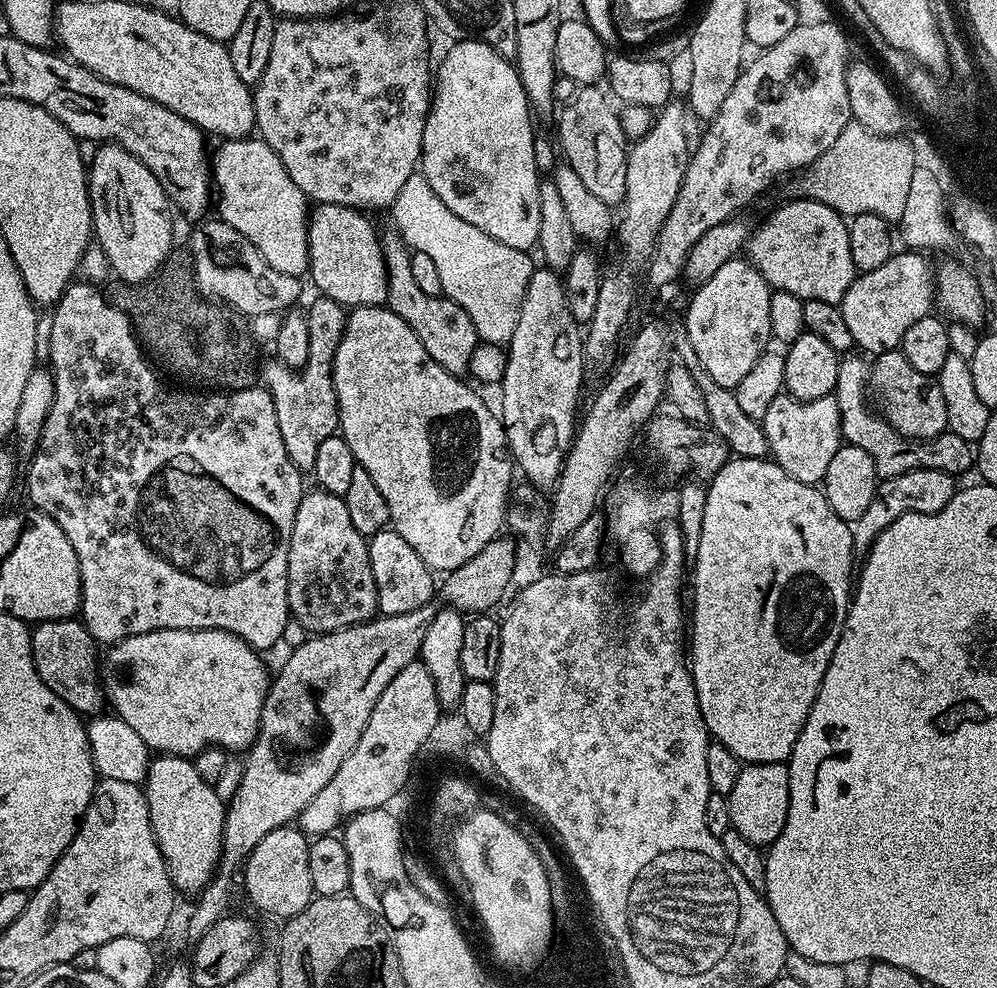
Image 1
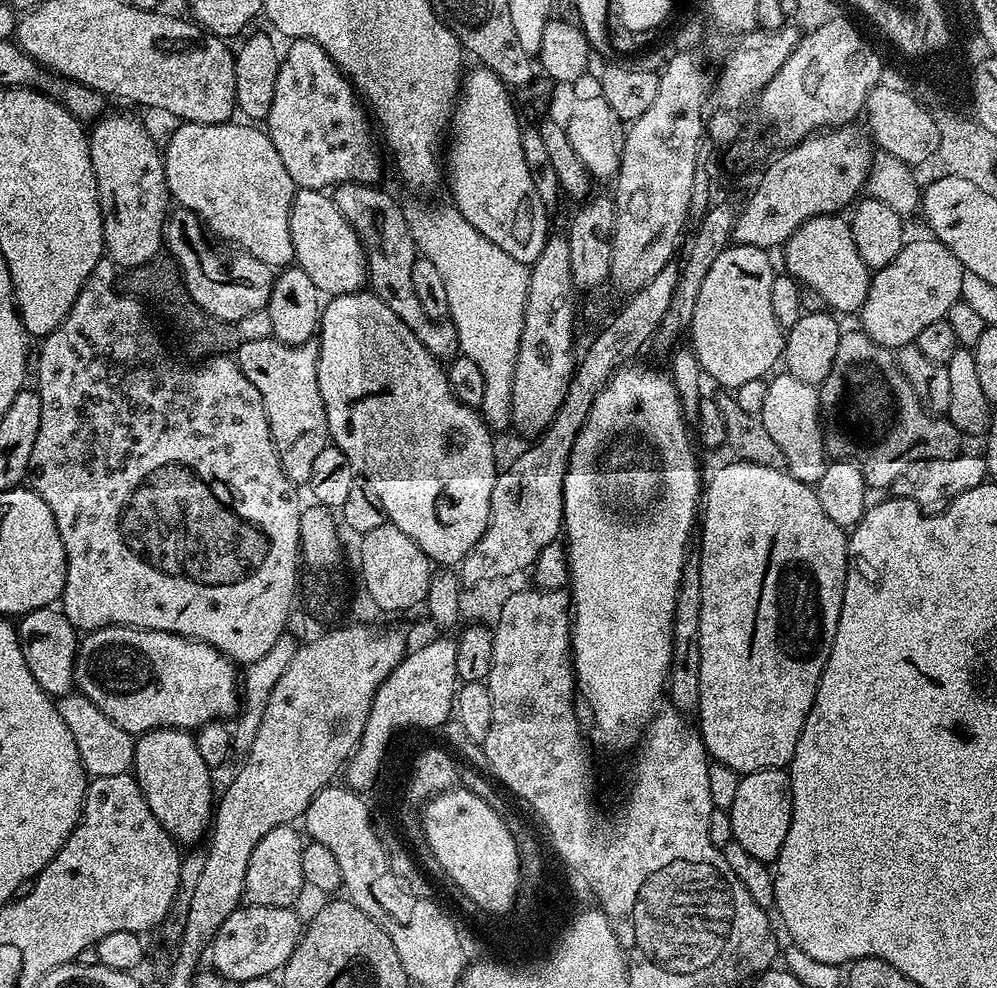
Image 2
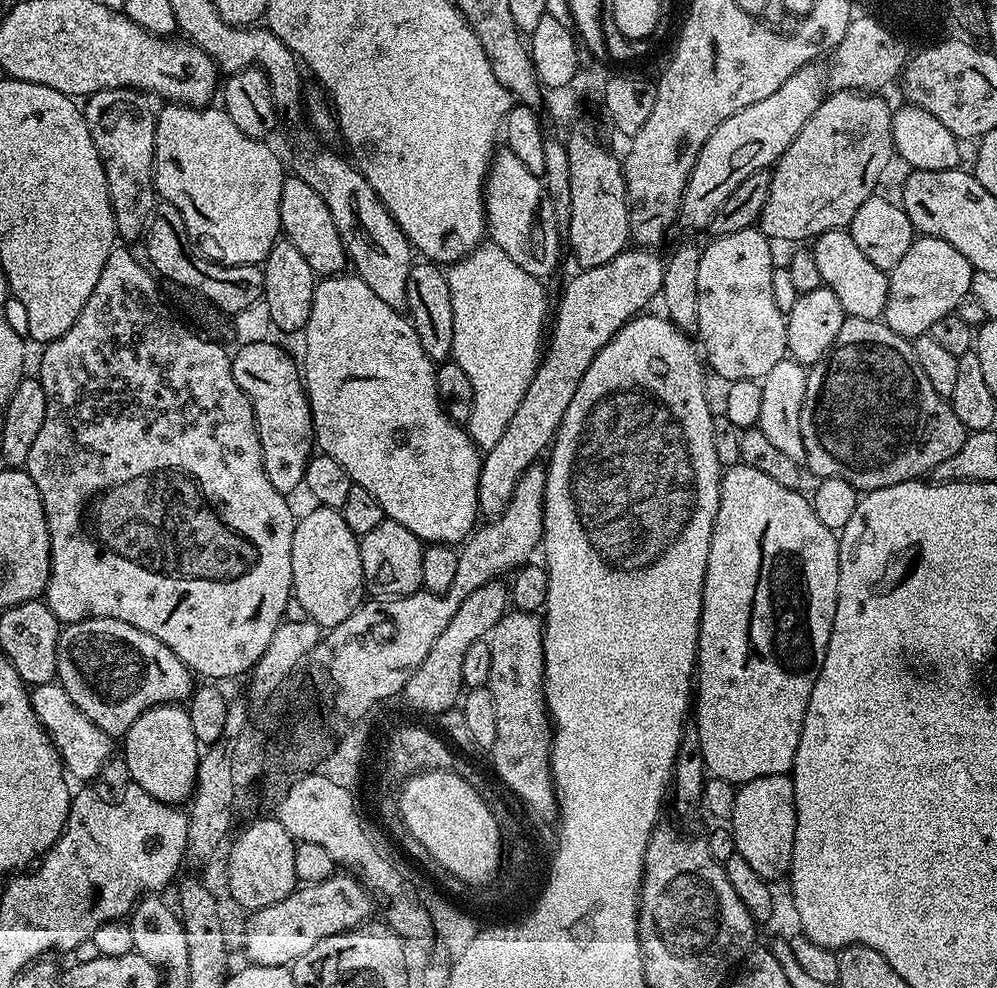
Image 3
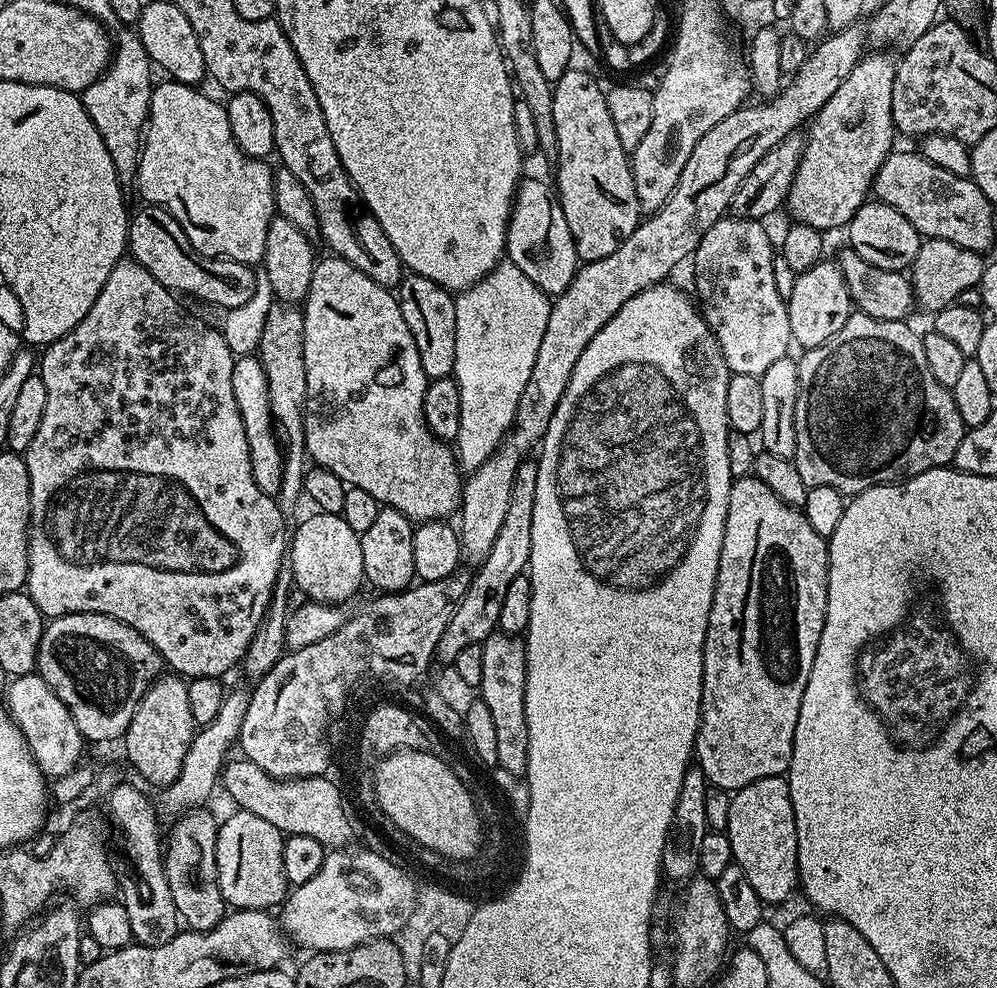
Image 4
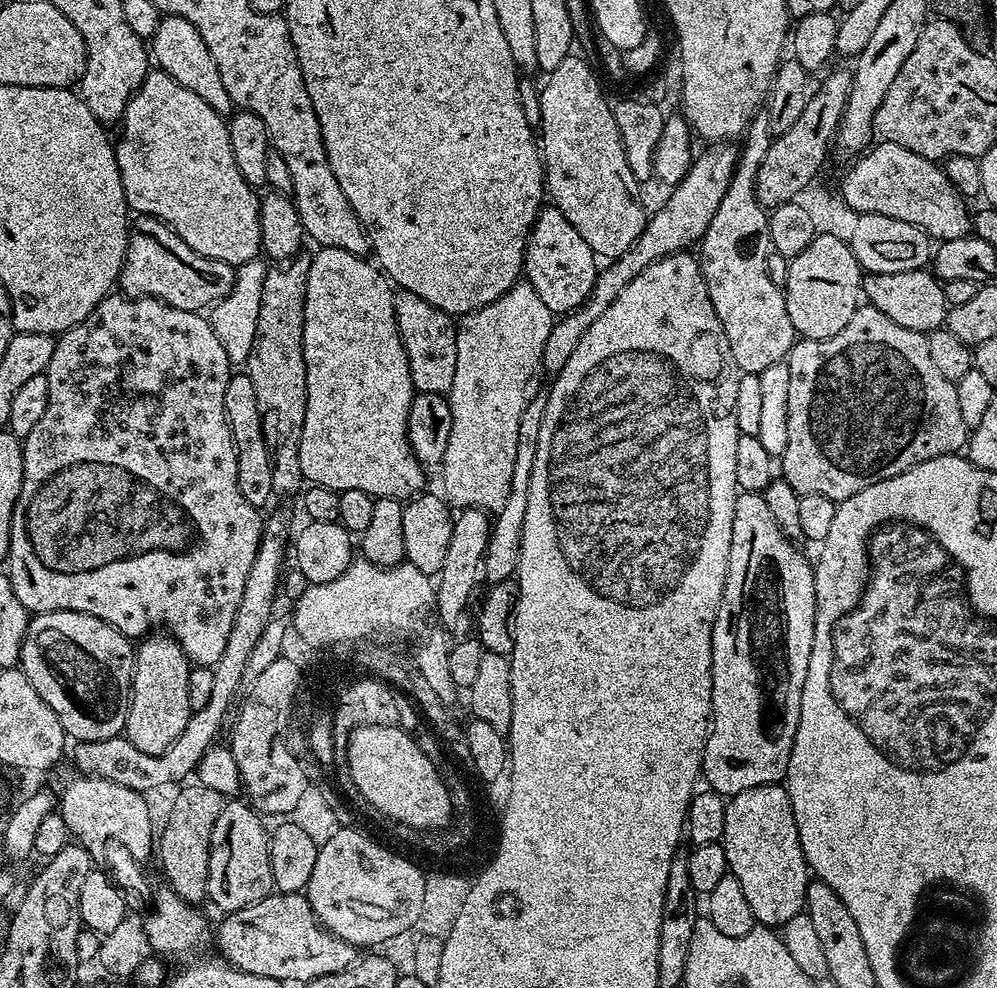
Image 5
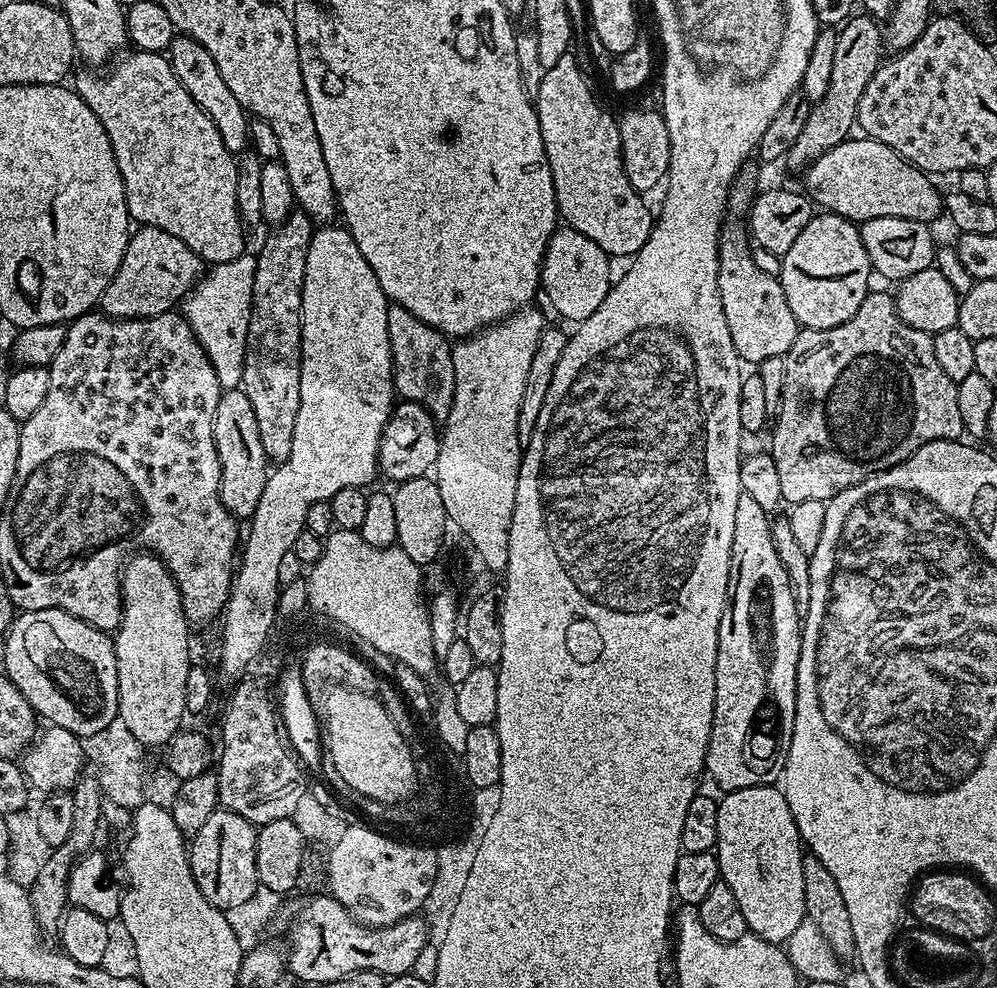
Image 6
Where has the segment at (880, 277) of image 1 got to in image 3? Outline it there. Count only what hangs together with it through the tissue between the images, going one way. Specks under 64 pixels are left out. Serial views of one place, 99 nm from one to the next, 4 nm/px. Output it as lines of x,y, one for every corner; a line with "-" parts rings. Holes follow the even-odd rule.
917,235
913,239
910,250
906,250
906,255
902,257
902,262
894,266
888,272
888,297
884,307
883,323
890,326
899,336
914,337
922,336
928,333
930,326
938,322
938,318
946,318
955,313
958,302
966,298
972,291
972,273
974,269
970,262
950,242
942,242
942,238
933,236

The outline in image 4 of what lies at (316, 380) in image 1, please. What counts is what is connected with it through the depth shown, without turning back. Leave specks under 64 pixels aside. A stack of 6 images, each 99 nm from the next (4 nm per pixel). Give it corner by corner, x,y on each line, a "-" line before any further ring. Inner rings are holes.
255,355
242,356
236,360
232,371
232,389
234,402
238,402
238,414
242,414
242,426
246,428
246,446
250,446
250,470
254,474
254,482
258,482
258,490
273,498
279,497
284,456
272,432
272,411
264,367

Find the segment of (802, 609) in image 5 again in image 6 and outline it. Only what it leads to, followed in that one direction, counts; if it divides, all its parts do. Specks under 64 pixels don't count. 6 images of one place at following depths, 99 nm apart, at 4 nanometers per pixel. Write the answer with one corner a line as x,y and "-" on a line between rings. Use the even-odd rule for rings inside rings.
742,494
734,514
728,606
724,609
718,630
714,718
708,753
704,759
707,775
712,775
721,793
759,784
775,785
781,779
790,750
796,713
796,667
800,657
802,618
794,606
796,599
791,592
788,576
778,558
778,552
774,550
769,513
764,512
762,506
754,502
754,498

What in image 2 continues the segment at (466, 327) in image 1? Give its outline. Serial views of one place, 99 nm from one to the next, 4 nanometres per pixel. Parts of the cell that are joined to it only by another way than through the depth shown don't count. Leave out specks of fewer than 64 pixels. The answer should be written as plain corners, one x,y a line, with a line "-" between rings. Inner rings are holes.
338,184
331,189
330,197
364,244
364,251
367,252
367,283
374,295
386,302
386,306
390,306
390,310
394,310
394,314
406,322
406,326
410,326
418,342
422,342
432,356
451,358
457,355
460,346
456,328
451,319
432,320
426,310
422,310
422,302
418,302
418,294
414,294
414,282
410,282
410,270
418,258
418,249
410,234
401,201
396,201
382,189
375,184

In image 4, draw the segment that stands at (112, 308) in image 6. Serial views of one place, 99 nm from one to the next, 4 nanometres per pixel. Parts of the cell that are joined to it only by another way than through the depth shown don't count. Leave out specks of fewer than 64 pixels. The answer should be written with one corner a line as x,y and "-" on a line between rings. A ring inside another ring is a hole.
144,206
141,209
137,216
135,213
128,221
127,251
131,259
154,274
162,286
174,294
185,292
188,296
197,296
197,301
217,304
226,310
242,306
252,297
257,273
249,265
227,258
203,256
166,209
155,206

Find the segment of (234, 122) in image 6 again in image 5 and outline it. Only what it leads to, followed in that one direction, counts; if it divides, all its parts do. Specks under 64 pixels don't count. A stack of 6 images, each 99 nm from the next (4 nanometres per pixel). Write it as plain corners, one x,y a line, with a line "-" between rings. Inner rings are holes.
164,16
154,30
150,41
150,56
155,67
161,72
170,74
178,86
186,86
206,102
220,116
225,118
232,115
234,105
230,94
226,94
226,85
222,82
222,74
218,74
218,62
214,62
214,54
206,50
206,42
202,42
202,34
186,22
186,18
177,16

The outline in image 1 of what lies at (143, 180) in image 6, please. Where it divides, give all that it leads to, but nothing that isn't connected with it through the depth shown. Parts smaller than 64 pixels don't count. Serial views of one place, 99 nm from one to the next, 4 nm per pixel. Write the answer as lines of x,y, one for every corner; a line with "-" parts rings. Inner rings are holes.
245,138
242,140
224,140
221,148
214,152
210,160
210,180
214,185
214,192
220,195
219,219
224,220
234,230
238,230
248,241
255,246
258,254
274,266
282,274
300,278
309,271
308,262
308,219
310,213
310,201
308,197
294,186
294,182
288,177
286,166
270,150
266,141
259,138

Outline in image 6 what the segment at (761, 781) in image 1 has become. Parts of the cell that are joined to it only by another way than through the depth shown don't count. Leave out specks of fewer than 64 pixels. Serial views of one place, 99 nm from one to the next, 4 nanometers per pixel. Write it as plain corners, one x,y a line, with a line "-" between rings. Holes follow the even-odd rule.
759,784
723,793
718,800
718,838
714,851
720,879
730,886
730,894
738,901
738,910
742,910
742,918
746,918
748,932
771,944
783,945
806,918
806,893
802,891
802,862
806,852
783,791
770,784

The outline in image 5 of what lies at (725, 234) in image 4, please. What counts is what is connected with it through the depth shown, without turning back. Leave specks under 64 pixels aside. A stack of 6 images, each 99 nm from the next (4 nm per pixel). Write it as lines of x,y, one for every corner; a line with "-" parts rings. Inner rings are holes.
757,111
743,137
744,148
742,144
726,194
722,194
722,202
718,202
718,210
714,210
714,218
710,218
710,226
698,245
710,302
714,302
726,338
730,338
730,354
734,354
734,362
744,374
759,374
766,366
784,360
798,339
790,314
786,314
781,285
774,283
768,273
768,253
772,248
769,213
756,197
758,166
762,166
762,158
766,158
773,139
767,111

